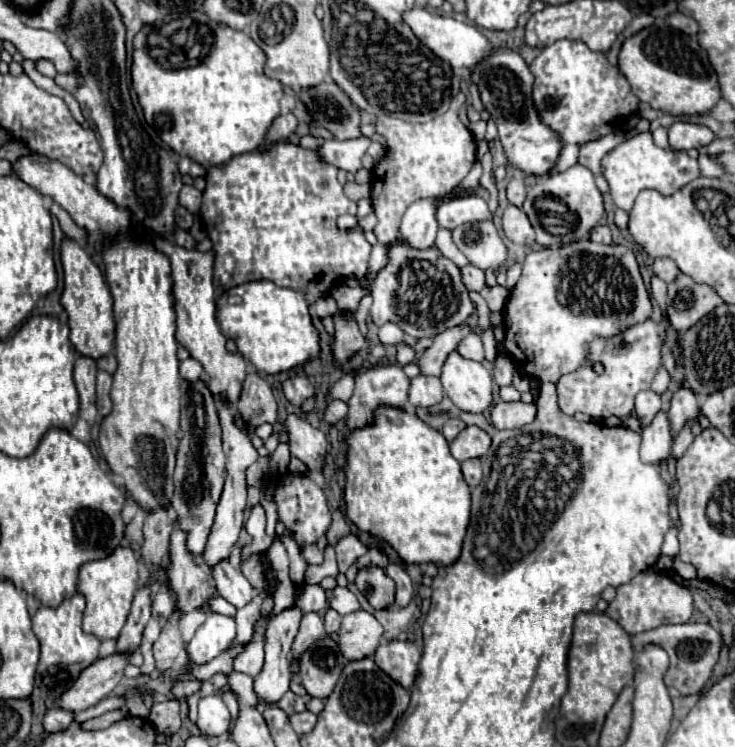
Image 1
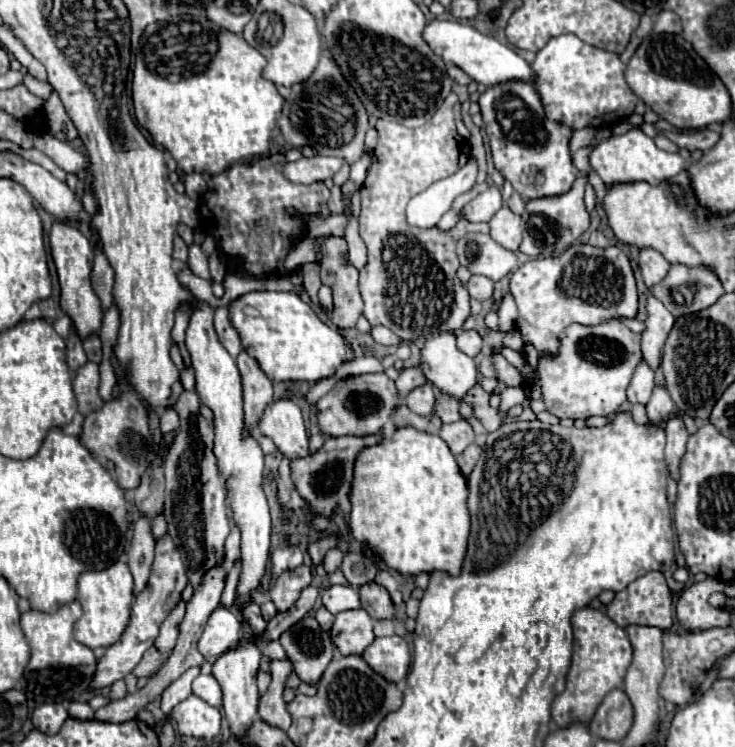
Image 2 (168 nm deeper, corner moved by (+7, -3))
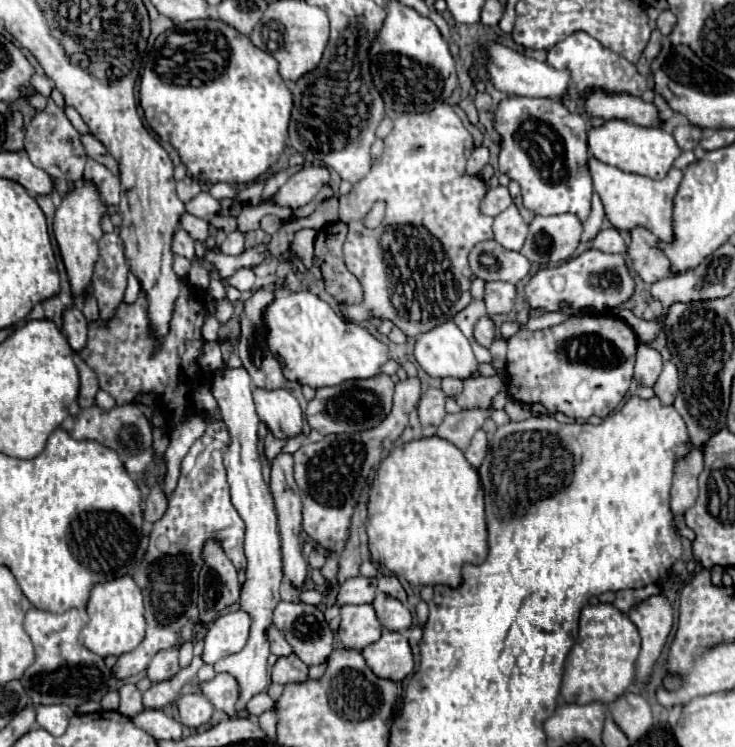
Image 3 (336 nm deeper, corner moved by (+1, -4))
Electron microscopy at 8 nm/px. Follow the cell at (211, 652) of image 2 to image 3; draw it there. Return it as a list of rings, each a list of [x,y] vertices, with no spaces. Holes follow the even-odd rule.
[[[229,611],[217,617],[215,625],[209,629],[205,637],[205,649],[203,649],[203,661],[209,665],[215,665],[219,659],[233,655],[243,649],[247,643],[251,619],[245,611]]]

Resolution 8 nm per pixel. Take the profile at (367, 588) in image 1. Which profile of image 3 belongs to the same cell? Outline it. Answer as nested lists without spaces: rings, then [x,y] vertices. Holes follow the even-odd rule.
[[[377,591],[377,595],[375,595],[373,609],[377,611],[379,623],[389,631],[405,631],[411,625],[409,609],[395,597],[389,597],[381,591]]]

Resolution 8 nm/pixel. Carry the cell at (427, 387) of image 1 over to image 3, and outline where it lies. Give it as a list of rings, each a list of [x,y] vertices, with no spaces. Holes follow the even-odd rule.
[[[427,389],[417,405],[421,425],[439,425],[445,413],[445,395],[441,389]]]

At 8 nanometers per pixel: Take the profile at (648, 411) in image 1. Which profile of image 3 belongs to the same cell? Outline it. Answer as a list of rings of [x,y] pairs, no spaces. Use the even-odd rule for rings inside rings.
[[[641,343],[637,351],[637,363],[635,363],[635,381],[639,385],[653,387],[655,379],[659,377],[661,367],[663,367],[663,361],[661,361],[659,351]]]

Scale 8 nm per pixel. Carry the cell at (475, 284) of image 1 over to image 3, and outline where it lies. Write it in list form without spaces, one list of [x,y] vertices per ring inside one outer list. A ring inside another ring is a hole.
[[[487,281],[483,301],[489,315],[509,313],[515,301],[515,285],[503,283],[503,281]]]

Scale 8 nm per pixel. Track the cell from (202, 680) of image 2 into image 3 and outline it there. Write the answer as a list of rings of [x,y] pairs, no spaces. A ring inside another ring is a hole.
[[[217,673],[211,681],[199,681],[199,689],[213,703],[215,709],[225,711],[229,717],[236,715],[235,704],[239,697],[239,687],[231,675]]]

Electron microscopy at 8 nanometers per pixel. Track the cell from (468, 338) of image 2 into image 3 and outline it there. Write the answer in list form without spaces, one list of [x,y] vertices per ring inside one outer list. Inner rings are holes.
[[[489,317],[479,319],[477,325],[475,325],[473,335],[475,335],[475,341],[477,341],[479,345],[489,347],[489,345],[493,343],[493,339],[495,339],[495,325],[493,325],[493,321],[491,321]]]

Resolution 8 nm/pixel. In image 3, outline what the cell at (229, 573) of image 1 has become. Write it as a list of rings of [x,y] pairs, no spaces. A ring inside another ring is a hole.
[[[275,625],[269,627],[267,637],[269,637],[269,643],[271,643],[271,653],[275,653],[277,657],[281,657],[281,655],[291,655],[291,653],[293,653],[293,651],[291,651],[291,645],[285,641],[285,637],[281,635],[281,631],[279,631]]]

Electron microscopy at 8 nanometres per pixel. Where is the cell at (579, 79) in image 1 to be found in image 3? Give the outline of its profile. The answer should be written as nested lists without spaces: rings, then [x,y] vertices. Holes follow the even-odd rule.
[[[577,31],[573,35],[569,35],[567,39],[559,41],[555,47],[551,47],[549,55],[547,55],[547,65],[553,69],[567,69],[569,71],[569,75],[571,75],[569,89],[561,97],[561,103],[571,113],[579,113],[583,117],[587,115],[583,103],[593,89],[601,89],[605,93],[629,93],[629,95],[641,97],[643,91],[649,87],[647,77],[641,75],[631,61],[627,61],[625,57],[617,55],[615,51],[603,47],[597,39],[593,39],[585,31]]]

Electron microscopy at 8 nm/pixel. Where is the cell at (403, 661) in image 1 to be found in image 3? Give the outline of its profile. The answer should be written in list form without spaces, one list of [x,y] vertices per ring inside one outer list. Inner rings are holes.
[[[383,629],[381,639],[367,645],[361,653],[371,671],[383,679],[403,681],[413,673],[413,653],[407,637],[399,631]]]

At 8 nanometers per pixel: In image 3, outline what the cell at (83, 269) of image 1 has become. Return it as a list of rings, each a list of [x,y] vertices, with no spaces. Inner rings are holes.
[[[81,179],[75,183],[73,191],[67,193],[67,197],[61,201],[61,207],[55,213],[53,219],[53,233],[61,251],[61,259],[65,263],[67,269],[67,277],[71,283],[71,291],[75,299],[83,299],[89,291],[91,285],[91,277],[93,277],[93,267],[99,259],[99,249],[97,249],[97,241],[101,239],[103,231],[101,231],[101,217],[107,213],[105,203],[101,203],[99,193],[95,189],[93,183]]]

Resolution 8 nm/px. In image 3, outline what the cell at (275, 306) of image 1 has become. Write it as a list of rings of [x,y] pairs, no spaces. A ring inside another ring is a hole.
[[[309,291],[281,293],[263,311],[267,345],[283,363],[283,377],[309,387],[333,387],[347,379],[367,379],[389,359],[387,345],[363,327],[345,321]]]

